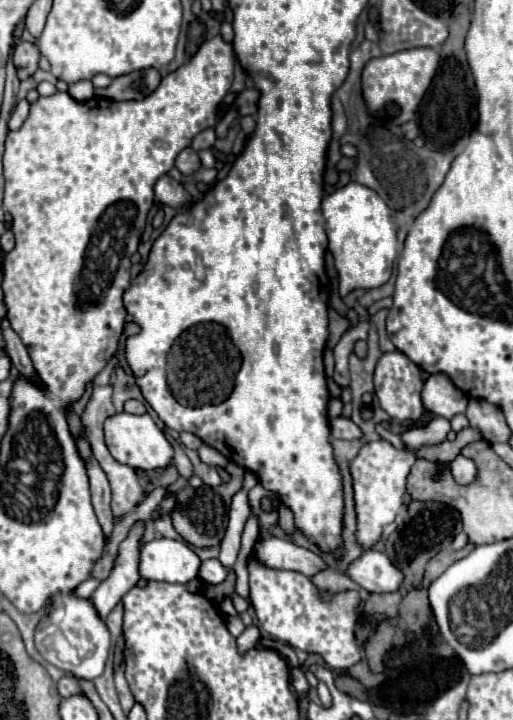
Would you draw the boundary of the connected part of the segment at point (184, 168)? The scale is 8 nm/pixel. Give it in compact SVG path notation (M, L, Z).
M192 148L182 150L182 152L178 154L178 158L176 158L176 168L178 168L180 174L184 174L184 176L190 176L190 174L196 172L200 166L202 166L202 164L200 164L200 158L198 158L196 150L192 150Z

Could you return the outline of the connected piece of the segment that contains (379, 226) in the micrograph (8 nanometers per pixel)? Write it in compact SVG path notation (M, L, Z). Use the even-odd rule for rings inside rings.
M348 182L324 196L322 214L326 218L328 250L334 256L334 266L338 270L339 295L344 298L354 288L370 290L386 284L398 256L398 224L388 204L372 188Z

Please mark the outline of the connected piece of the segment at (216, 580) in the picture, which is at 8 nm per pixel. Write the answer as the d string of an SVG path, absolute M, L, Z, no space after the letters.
M216 558L204 560L200 564L200 580L206 582L206 584L220 584L220 582L224 582L226 574L228 574L228 570Z

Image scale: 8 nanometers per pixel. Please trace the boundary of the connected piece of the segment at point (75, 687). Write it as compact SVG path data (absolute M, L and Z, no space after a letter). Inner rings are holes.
M66 676L66 678L62 678L58 682L58 692L60 692L62 698L70 698L72 694L84 694L80 684L78 684L78 680L72 678L72 676Z

